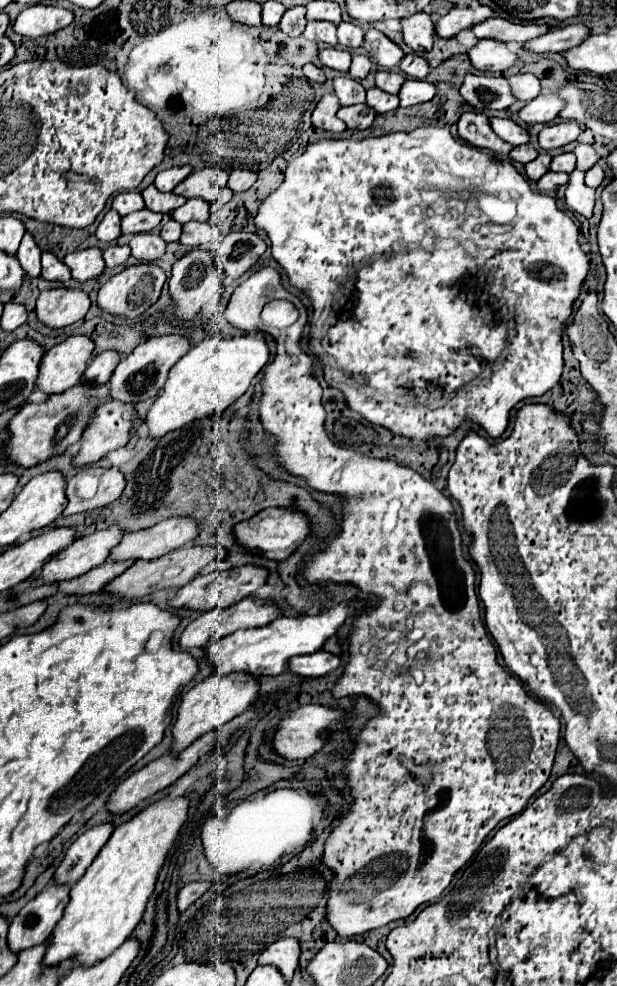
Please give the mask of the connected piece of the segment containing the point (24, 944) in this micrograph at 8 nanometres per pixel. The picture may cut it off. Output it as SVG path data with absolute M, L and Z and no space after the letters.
M50 881L32 901L20 909L20 913L10 921L8 929L8 947L12 953L40 945L50 937L56 923L64 915L70 889L70 885L56 885Z

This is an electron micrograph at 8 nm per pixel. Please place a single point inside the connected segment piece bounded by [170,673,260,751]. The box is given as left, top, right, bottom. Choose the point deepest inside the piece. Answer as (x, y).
(216, 700)

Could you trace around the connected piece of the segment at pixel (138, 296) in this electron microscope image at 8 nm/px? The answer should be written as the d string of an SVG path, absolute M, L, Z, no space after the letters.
M130 265L100 287L98 305L108 313L134 319L142 315L152 303L156 303L164 283L166 275L158 265Z

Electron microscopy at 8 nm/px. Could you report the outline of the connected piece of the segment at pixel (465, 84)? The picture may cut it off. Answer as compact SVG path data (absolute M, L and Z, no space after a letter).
M466 73L460 85L460 95L466 103L474 105L478 111L482 109L508 109L516 99L510 91L508 79L492 77L492 75L476 75Z

